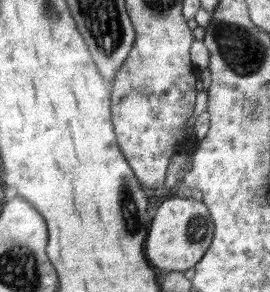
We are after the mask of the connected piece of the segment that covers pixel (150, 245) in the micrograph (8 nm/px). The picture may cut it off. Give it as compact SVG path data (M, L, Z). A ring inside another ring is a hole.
M174 196L160 204L151 220L150 231L145 240L145 255L152 266L160 270L185 272L194 268L204 256L213 241L214 233L215 224L204 202Z

